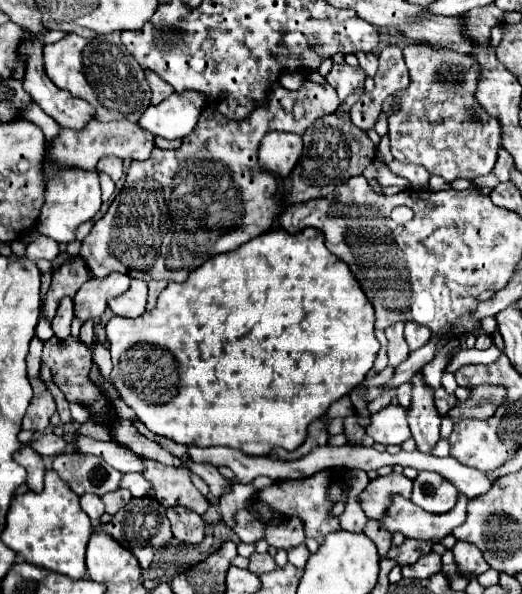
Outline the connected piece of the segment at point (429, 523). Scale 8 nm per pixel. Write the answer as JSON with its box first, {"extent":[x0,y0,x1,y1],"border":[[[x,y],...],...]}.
{"extent":[381,496,467,544],"border":[[[395,496],[393,506],[383,516],[381,522],[393,534],[403,532],[405,538],[431,540],[437,544],[445,536],[449,536],[453,532],[453,528],[457,528],[459,524],[465,522],[465,506],[467,506],[467,498],[459,496],[457,504],[451,512],[431,514],[431,512],[423,512],[423,508],[411,504],[411,500]]]}

